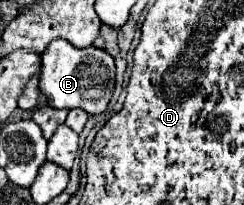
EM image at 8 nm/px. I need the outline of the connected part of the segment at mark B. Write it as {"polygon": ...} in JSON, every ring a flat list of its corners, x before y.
{"polygon":[[53,41,41,55,41,93,55,109,83,109,89,115,103,113,115,89,115,61,97,47,77,49,69,41]]}

